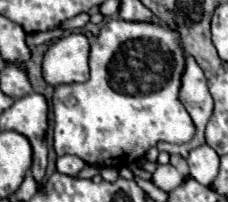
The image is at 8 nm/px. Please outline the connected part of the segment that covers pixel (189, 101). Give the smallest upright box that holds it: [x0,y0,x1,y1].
[156,54,212,158]

